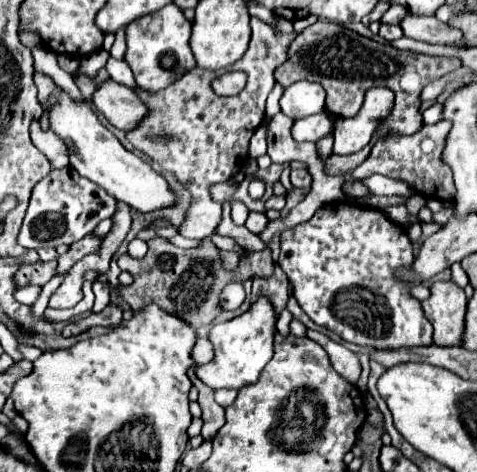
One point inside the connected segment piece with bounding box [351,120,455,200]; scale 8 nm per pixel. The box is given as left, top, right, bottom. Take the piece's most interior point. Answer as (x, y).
(416, 159)

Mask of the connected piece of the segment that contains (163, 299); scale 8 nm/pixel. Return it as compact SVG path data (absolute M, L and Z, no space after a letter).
M155 238L149 242L149 252L141 260L119 262L119 268L127 270L135 278L131 286L121 288L123 300L133 310L143 308L147 302L155 302L169 314L175 314L177 318L191 322L191 326L195 328L201 328L211 324L221 314L219 294L223 286L231 282L231 278L239 278L239 282L245 282L251 276L271 276L273 260L269 250L249 252L247 260L241 260L233 272L225 272L219 260L219 248L213 242L201 242L191 250L183 250L183 248L175 248L163 238Z

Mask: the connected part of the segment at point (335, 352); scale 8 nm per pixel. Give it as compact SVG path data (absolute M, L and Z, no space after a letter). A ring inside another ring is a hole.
M307 330L305 336L311 338L313 342L317 342L325 349L327 354L329 354L329 360L331 360L333 368L341 376L345 374L343 378L347 378L351 384L355 384L359 380L361 364L359 364L359 358L351 350L347 350L343 344L331 340L329 336L325 336L325 334L321 334L321 332L315 330Z

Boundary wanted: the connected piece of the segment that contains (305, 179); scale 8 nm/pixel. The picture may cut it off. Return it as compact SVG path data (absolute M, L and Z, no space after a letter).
M291 170L291 184L293 188L305 188L311 186L311 176L307 170Z

